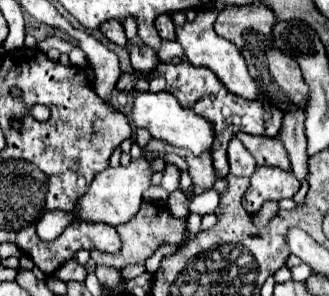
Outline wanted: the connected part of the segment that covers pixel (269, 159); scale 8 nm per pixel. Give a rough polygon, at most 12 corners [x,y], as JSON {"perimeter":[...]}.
{"perimeter":[[238,132],[258,166],[290,168],[278,138]]}

